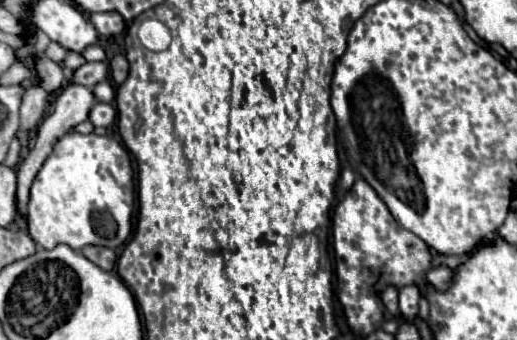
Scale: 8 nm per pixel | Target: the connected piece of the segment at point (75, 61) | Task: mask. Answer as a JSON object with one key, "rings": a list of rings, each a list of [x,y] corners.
{"rings":[[[70,51],[68,57],[64,59],[64,73],[66,73],[66,75],[72,75],[72,71],[78,69],[80,65],[84,65],[84,63],[86,63],[86,59],[84,59],[80,53],[72,53],[72,51]]]}

